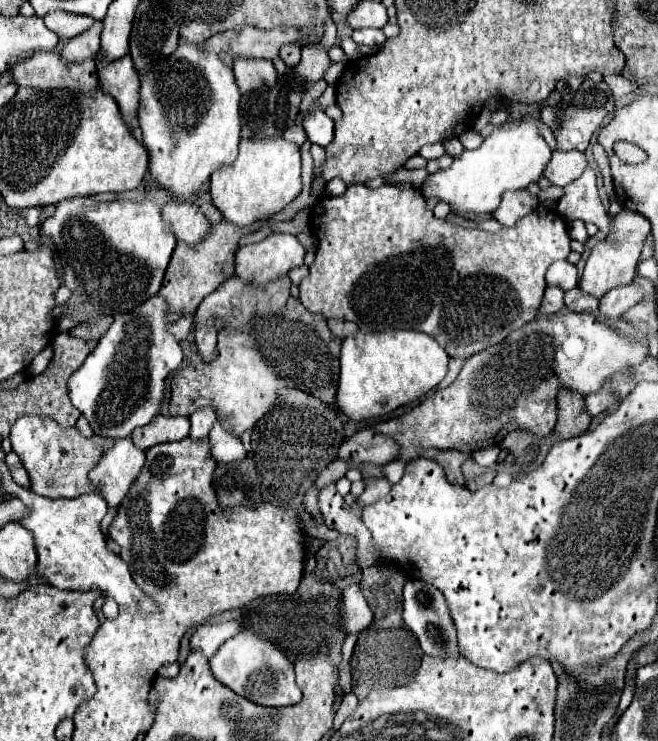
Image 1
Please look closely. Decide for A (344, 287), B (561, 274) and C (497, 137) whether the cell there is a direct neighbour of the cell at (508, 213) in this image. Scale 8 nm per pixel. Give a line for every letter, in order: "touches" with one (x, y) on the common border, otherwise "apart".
A: touches (526, 215)
B: apart
C: touches (504, 193)

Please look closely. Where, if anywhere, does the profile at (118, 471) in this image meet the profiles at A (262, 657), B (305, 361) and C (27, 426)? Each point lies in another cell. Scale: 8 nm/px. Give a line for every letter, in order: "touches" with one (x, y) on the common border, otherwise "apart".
A: apart
B: apart
C: touches (90, 470)

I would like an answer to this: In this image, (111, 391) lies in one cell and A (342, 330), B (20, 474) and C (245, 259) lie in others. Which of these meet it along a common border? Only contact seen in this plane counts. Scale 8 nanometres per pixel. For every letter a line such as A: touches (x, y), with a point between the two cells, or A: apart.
A: apart
B: apart
C: apart

